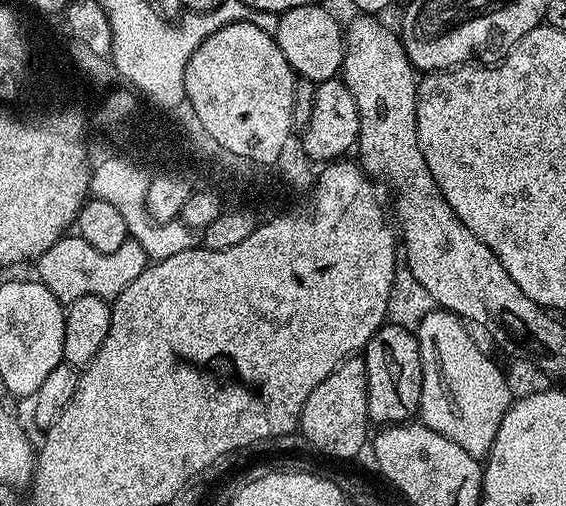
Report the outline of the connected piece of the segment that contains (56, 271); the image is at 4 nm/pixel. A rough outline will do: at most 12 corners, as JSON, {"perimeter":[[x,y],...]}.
{"perimeter":[[67,234],[38,257],[36,276],[63,306],[110,302],[147,266],[133,239],[100,254]]}

